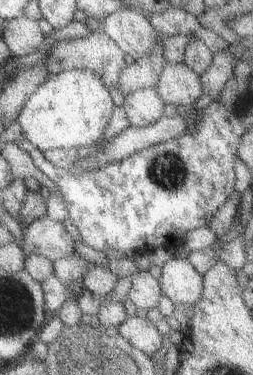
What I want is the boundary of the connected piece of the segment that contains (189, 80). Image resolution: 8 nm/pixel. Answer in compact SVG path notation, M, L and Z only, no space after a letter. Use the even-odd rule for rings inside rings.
M164 62L155 86L164 104L190 107L203 94L200 77L184 63Z

